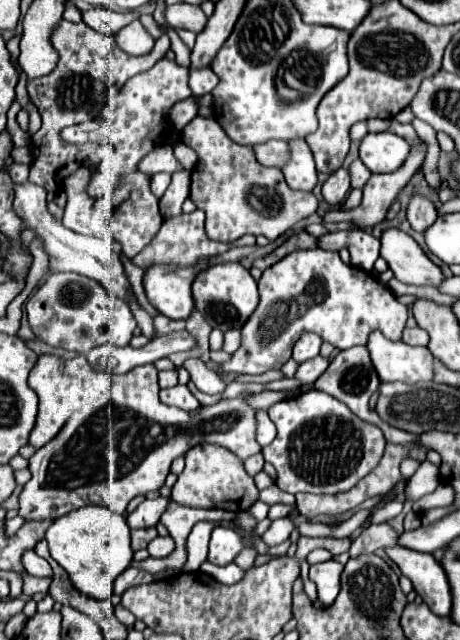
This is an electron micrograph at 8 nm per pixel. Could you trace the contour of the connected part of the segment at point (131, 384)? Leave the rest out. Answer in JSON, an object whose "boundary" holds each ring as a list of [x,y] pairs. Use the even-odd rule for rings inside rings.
{"boundary":[[[141,365],[125,375],[113,375],[109,401],[105,405],[103,415],[93,411],[93,415],[85,417],[83,411],[81,415],[79,411],[75,411],[65,423],[65,427],[59,431],[59,435],[51,439],[45,447],[37,449],[37,453],[29,459],[31,479],[25,483],[19,495],[19,515],[25,521],[45,521],[57,519],[83,505],[105,505],[113,513],[123,513],[133,497],[157,491],[165,483],[171,461],[179,455],[185,455],[193,445],[201,443],[203,439],[207,443],[215,443],[233,451],[239,459],[247,459],[251,455],[261,453],[261,447],[255,441],[255,411],[245,405],[243,397],[225,399],[215,405],[199,407],[197,411],[187,413],[183,409],[167,407],[159,401],[155,365]]]}

